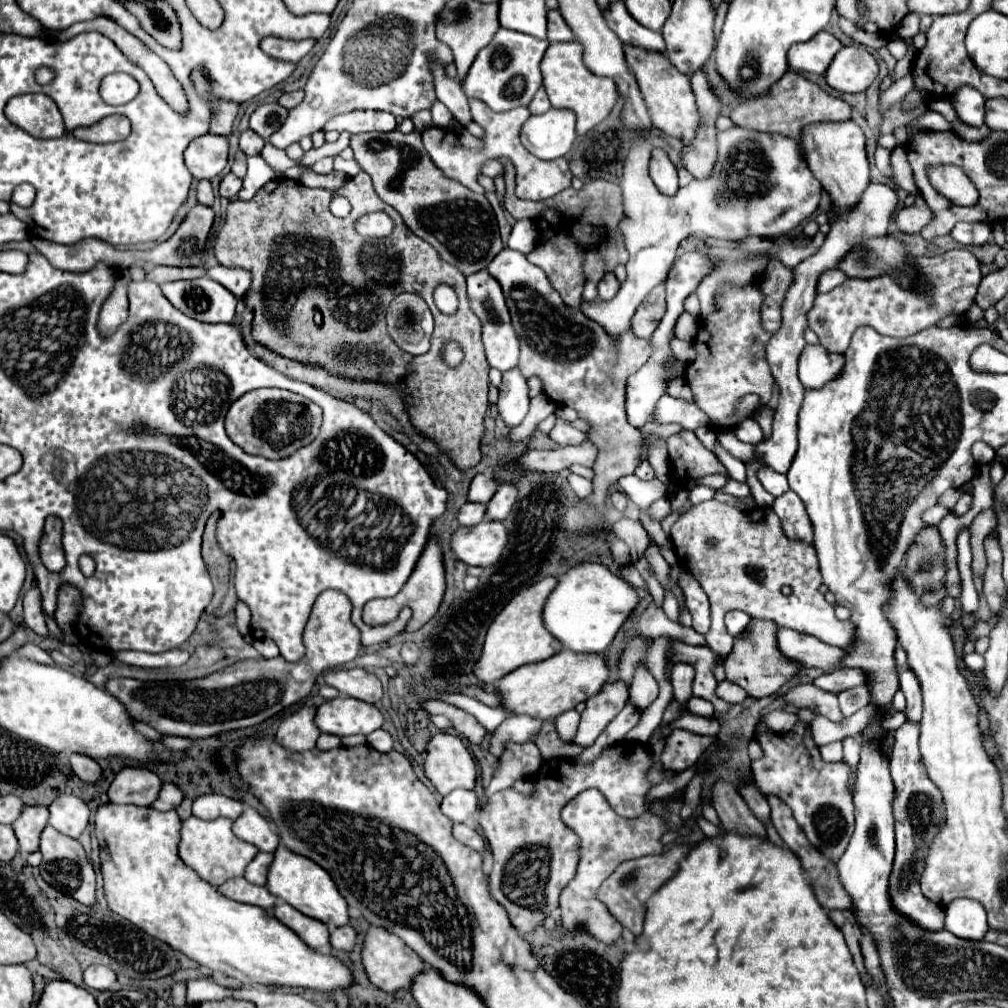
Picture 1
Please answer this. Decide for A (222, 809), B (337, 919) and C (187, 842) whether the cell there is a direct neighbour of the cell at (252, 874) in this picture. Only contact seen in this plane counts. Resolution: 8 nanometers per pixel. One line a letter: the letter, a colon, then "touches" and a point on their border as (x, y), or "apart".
A: apart
B: touches (268, 869)
C: touches (250, 862)

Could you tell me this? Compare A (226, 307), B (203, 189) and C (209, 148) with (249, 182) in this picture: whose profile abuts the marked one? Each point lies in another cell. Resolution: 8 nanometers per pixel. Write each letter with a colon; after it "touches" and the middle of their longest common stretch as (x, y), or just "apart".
A: apart
B: apart
C: apart

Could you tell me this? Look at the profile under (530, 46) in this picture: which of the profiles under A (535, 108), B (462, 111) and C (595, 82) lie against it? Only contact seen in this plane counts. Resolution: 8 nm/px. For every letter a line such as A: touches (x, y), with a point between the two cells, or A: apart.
A: touches (533, 96)
B: touches (464, 91)
C: touches (539, 65)

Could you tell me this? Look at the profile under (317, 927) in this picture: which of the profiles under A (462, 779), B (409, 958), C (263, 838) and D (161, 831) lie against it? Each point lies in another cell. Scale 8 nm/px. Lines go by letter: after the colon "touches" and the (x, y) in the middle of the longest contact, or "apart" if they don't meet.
A: apart
B: apart
C: apart
D: touches (295, 932)

